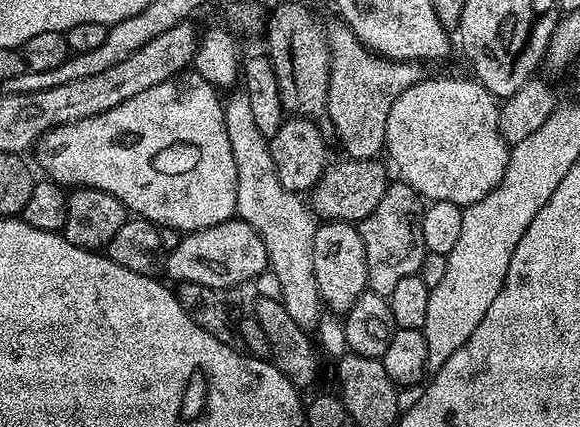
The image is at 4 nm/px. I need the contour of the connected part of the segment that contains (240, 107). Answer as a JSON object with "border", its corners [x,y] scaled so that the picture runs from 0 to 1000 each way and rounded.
{"border":[[[409,208],[397,232],[386,234],[388,290],[391,293],[391,330],[398,330],[398,358],[405,368],[405,405],[409,407],[409,501],[407,511],[431,522],[447,546],[453,574],[464,595],[462,632],[481,649],[486,707],[495,733],[509,742],[512,759],[528,770],[548,763],[548,747],[557,735],[553,689],[543,658],[543,611],[540,609],[540,576],[543,574],[543,546],[550,522],[543,511],[531,473],[514,450],[502,443],[488,443],[481,426],[481,405],[474,405],[474,377],[464,356],[464,326],[440,293],[440,265],[433,265],[433,237],[421,211]]]}

